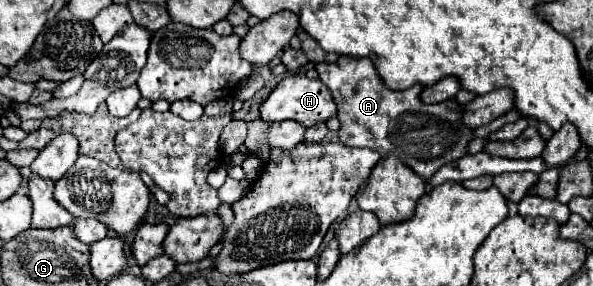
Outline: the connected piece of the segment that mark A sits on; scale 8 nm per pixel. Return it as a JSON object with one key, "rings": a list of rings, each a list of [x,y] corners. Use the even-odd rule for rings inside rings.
{"rings":[[[340,56],[334,64],[316,64],[318,78],[330,88],[338,104],[340,142],[354,148],[376,150],[382,158],[396,154],[418,176],[428,180],[438,168],[466,156],[466,146],[474,140],[474,130],[462,124],[462,108],[454,100],[440,104],[424,104],[420,100],[422,86],[408,90],[390,90],[382,84],[370,58]]]}

